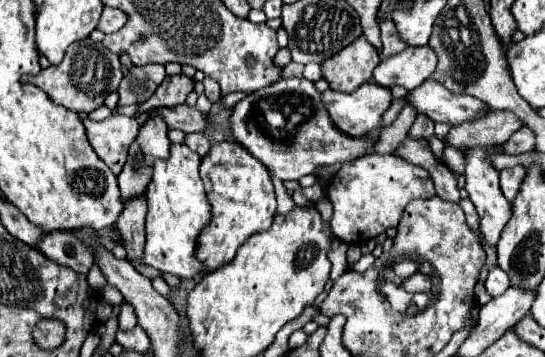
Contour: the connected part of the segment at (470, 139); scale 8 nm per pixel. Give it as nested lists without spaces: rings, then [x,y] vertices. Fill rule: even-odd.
[[[490,111],[484,119],[466,121],[452,127],[446,139],[456,149],[472,145],[494,147],[506,143],[520,127],[524,127],[524,123],[512,111]]]

